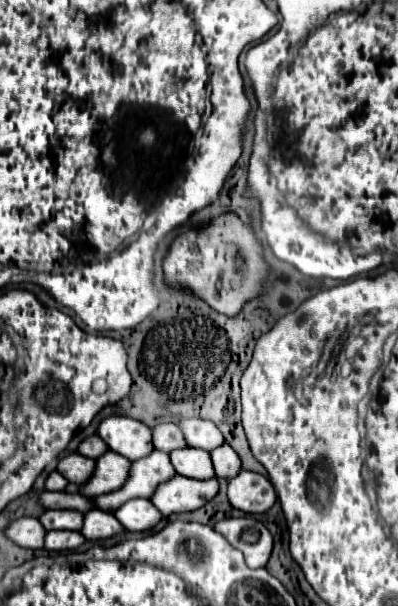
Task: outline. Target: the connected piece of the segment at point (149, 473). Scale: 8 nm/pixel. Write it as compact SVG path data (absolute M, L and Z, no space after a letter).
M152 451L148 457L132 463L128 483L120 491L94 497L94 503L98 505L98 509L114 513L116 509L120 509L126 501L134 497L150 499L154 495L154 489L162 481L168 481L172 475L176 475L176 469L172 467L168 453Z

